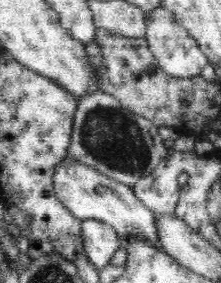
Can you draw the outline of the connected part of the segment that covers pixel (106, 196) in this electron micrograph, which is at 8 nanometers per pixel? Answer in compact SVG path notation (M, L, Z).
M70 156L56 166L52 181L54 181L54 192L58 195L58 199L76 218L105 222L114 227L123 241L128 240L130 236L139 236L152 246L160 247L160 239L156 231L156 213L144 205L128 185L116 182Z

